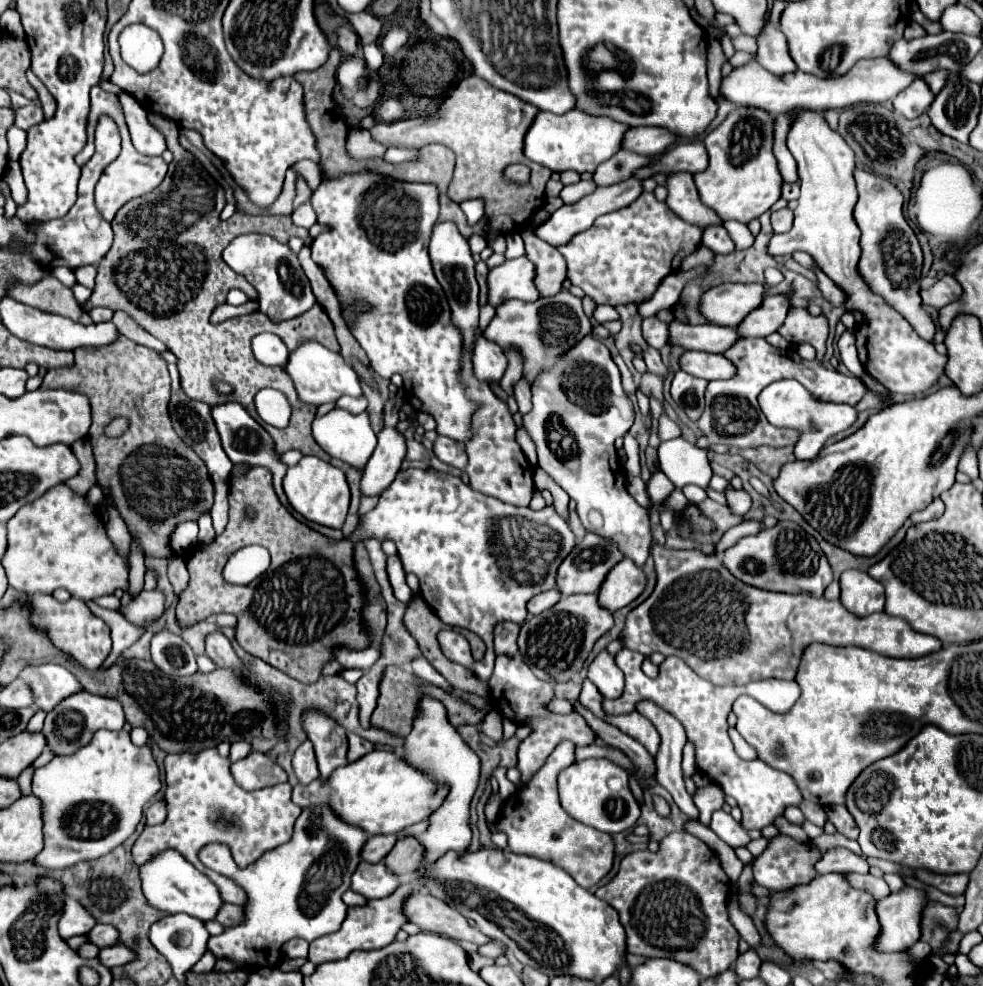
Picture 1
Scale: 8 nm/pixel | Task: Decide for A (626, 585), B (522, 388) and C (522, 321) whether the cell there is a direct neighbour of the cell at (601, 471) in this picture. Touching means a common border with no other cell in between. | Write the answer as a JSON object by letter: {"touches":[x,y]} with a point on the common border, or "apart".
{"A":{"touches":[632,561]},"B":{"touches":[531,400]},"C":{"touches":[558,356]}}

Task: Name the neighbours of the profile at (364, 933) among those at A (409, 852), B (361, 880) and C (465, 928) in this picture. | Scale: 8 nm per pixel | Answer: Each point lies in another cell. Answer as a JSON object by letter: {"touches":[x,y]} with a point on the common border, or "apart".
{"A":{"touches":[412,876]},"B":{"touches":[387,895]},"C":{"touches":[405,903]}}

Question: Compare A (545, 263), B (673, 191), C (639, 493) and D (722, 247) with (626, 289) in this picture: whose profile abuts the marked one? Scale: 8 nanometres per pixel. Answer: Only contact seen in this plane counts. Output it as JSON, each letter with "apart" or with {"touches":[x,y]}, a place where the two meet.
{"A":{"touches":[564,259]},"B":{"touches":[681,217]},"C":"apart","D":{"touches":[701,236]}}

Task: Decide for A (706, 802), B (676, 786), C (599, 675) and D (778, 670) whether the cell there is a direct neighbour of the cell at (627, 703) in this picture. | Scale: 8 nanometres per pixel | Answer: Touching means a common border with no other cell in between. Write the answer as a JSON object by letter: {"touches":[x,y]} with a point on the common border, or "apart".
{"A":{"touches":[718,786]},"B":{"touches":[667,710]},"C":{"touches":[623,680]},"D":{"touches":[728,684]}}

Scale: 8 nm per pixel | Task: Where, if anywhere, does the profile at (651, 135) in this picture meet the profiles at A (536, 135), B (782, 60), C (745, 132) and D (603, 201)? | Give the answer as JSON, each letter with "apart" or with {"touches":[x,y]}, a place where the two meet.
{"A":{"touches":[621,138]},"B":"apart","C":"apart","D":"apart"}

